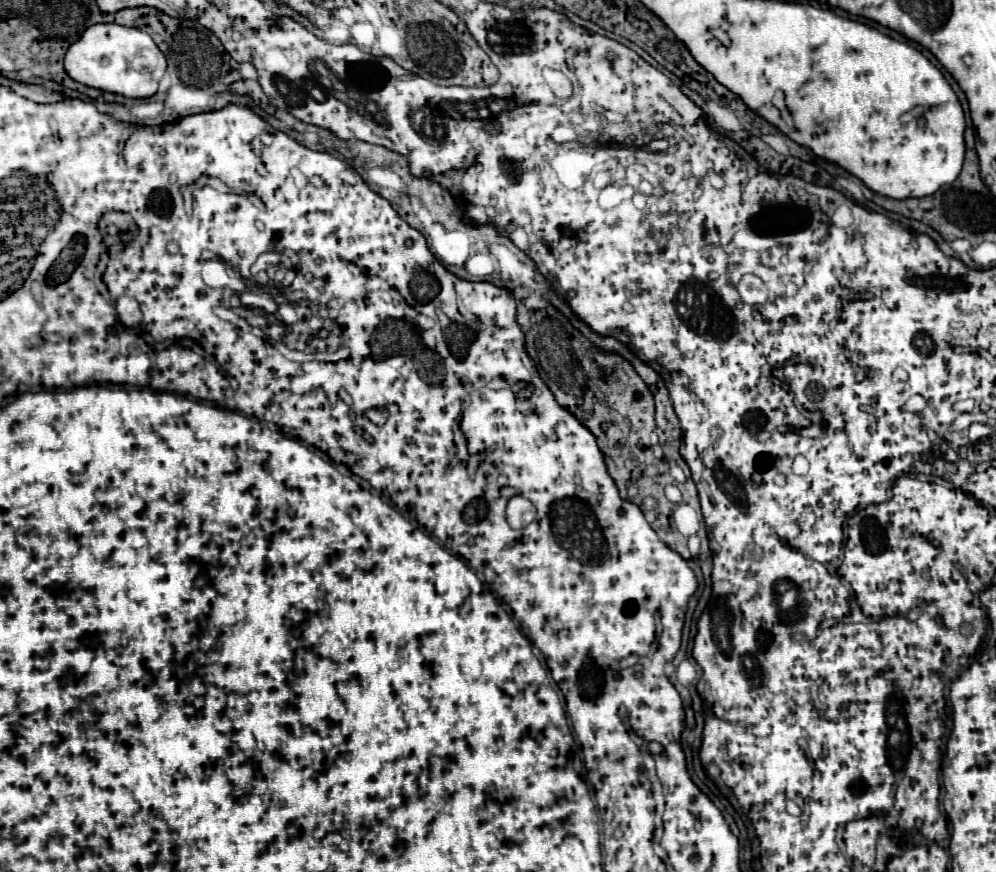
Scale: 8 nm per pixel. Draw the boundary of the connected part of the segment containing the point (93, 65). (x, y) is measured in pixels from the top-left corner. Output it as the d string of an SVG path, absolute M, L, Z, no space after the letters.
M94 24L66 52L66 72L80 84L120 94L124 98L150 98L158 90L158 82L166 72L166 58L154 44L152 36L120 24Z

